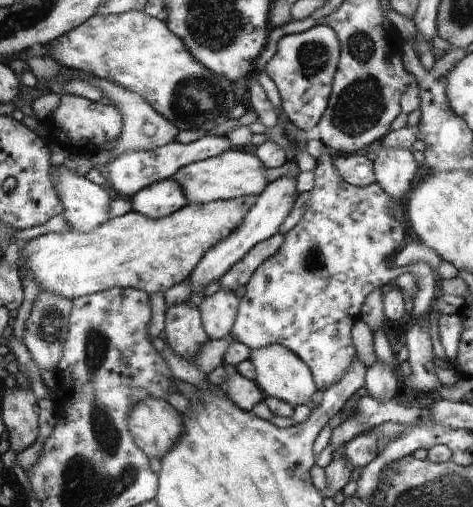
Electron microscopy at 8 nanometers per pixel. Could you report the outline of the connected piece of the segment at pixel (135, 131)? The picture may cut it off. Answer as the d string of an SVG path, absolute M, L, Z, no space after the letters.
M96 76L89 77L88 79L94 86L102 90L105 100L109 101L114 107L118 107L125 116L122 135L119 138L118 145L112 150L113 158L122 156L122 154L128 154L128 152L134 152L134 150L156 150L156 148L161 148L176 140L176 136L179 133L178 128L174 124L170 124L158 112L155 112L148 105L148 102L145 102L136 94L130 92L130 90L126 90L122 86L113 84L105 79L100 79Z

